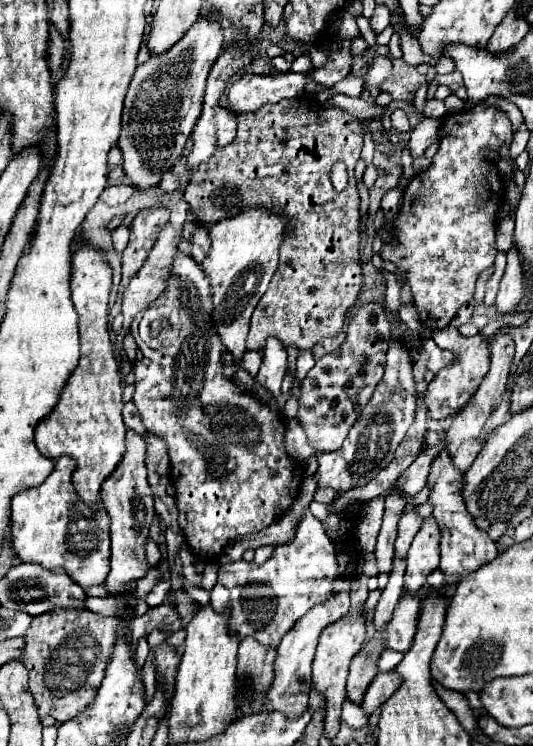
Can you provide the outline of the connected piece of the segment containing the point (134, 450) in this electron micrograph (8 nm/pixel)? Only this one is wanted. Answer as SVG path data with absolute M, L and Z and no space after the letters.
M130 427L126 429L126 453L114 473L102 483L100 499L104 509L108 511L110 523L110 539L112 539L112 563L106 579L106 591L118 595L126 591L136 579L144 577L148 571L144 559L144 543L148 537L148 529L154 517L154 497L146 479L146 441L138 437Z

